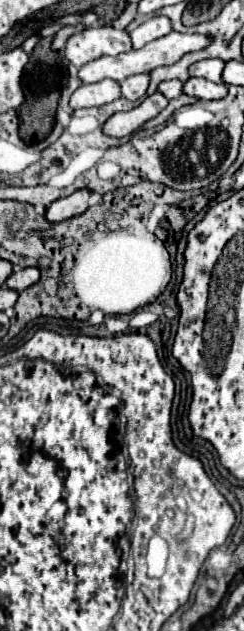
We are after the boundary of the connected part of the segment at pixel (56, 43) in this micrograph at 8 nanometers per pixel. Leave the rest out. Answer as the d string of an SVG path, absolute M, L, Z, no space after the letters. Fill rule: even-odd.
M77 25L77 27L61 27L61 29L55 33L55 37L53 37L51 49L53 49L53 51L63 51L63 49L65 49L65 43L67 43L67 37L71 37L71 33L75 33L75 31L79 31L79 29L83 29L83 27L81 27L81 25Z

